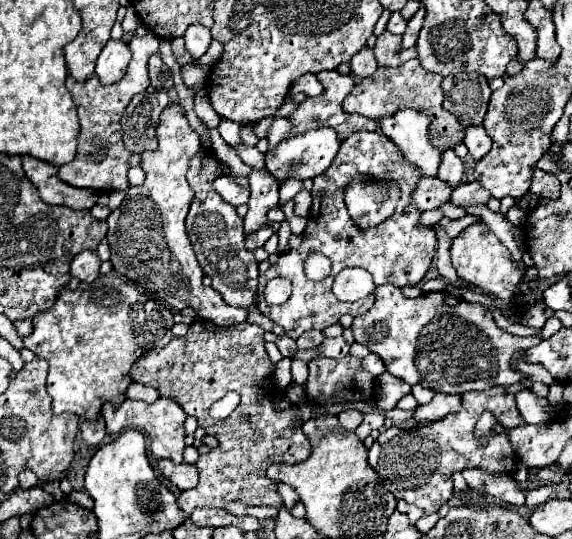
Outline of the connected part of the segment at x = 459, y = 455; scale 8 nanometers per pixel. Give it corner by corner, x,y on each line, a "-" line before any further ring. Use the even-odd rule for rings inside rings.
524,383
470,391
462,395
462,411
456,415
446,415
440,421
412,429
398,429
392,425
380,433
368,453
368,461
372,469
382,477
384,487
396,497
398,511
408,515
410,523
416,523
422,515
436,513
444,503
452,499
452,475
456,471
464,471
464,467
480,467
490,475
512,475
518,469
520,459
514,447
508,443
506,433
524,421
516,407
516,393
522,389
526,389
-
486,409
496,415
498,423
504,427
504,433
494,435
488,445
478,445
474,439
474,425

